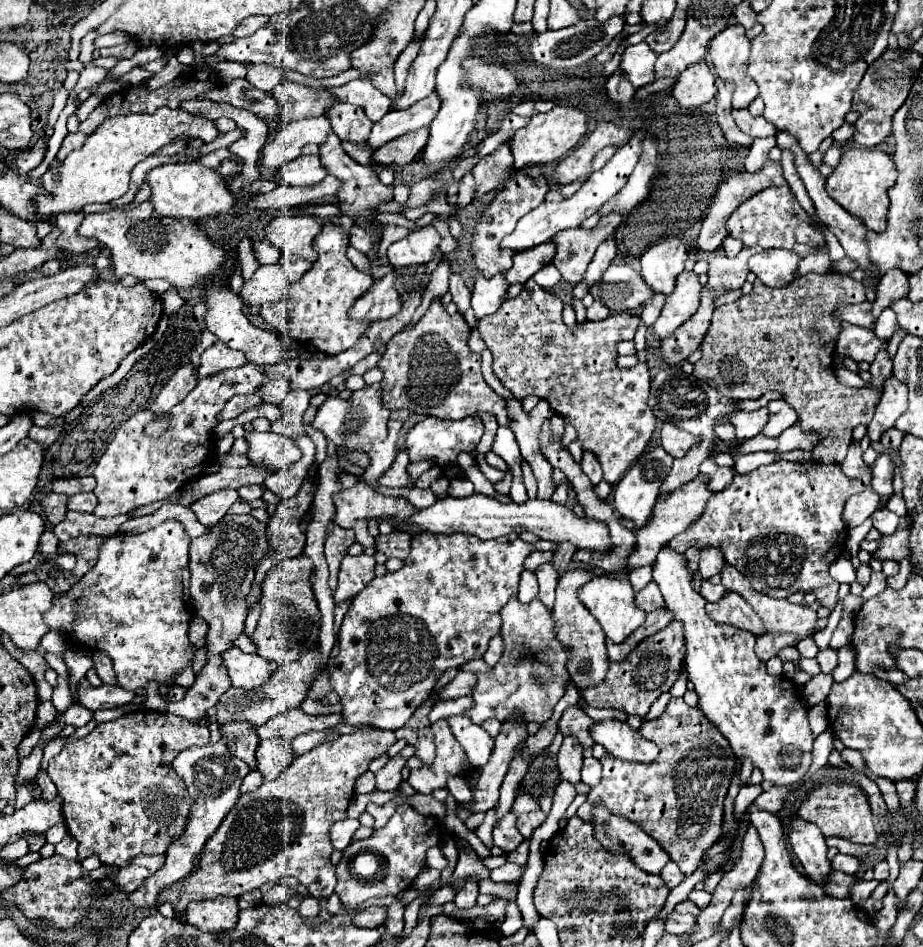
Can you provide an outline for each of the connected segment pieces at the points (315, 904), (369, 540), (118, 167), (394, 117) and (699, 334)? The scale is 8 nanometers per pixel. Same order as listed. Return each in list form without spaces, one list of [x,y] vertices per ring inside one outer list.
[[[305,897],[297,911],[299,911],[299,915],[303,919],[315,919],[319,915],[319,911],[321,911],[321,905],[319,905],[319,901],[315,897]]]
[[[367,519],[356,521],[353,526],[355,541],[361,543],[363,547],[373,547],[373,545],[375,545],[375,539],[369,535],[368,522],[369,520]]]
[[[167,107],[159,109],[157,113],[129,113],[129,115],[117,115],[111,119],[105,119],[101,127],[89,135],[85,145],[77,151],[73,151],[59,167],[49,169],[43,177],[43,189],[47,193],[41,193],[35,197],[37,215],[43,217],[55,217],[59,213],[73,213],[81,211],[85,205],[93,203],[109,203],[113,199],[119,199],[129,189],[129,177],[131,169],[149,157],[159,147],[171,143],[179,135],[199,135],[205,143],[213,141],[217,137],[215,123],[191,115],[187,111],[169,111]]]
[[[433,93],[429,97],[417,101],[409,109],[389,111],[373,125],[369,145],[379,149],[379,147],[383,147],[383,143],[395,139],[397,135],[405,135],[407,131],[417,131],[417,127],[429,125],[431,119],[435,117],[435,111],[439,111],[439,99],[435,99]]]
[[[703,287],[701,289],[701,305],[697,309],[697,313],[685,321],[677,331],[675,335],[669,335],[667,339],[663,339],[661,343],[661,351],[663,351],[663,359],[669,363],[669,365],[675,365],[675,363],[681,363],[685,361],[701,343],[701,339],[705,337],[709,325],[711,325],[711,315],[717,307],[717,301],[721,295],[727,295],[727,291],[715,291],[711,287]]]

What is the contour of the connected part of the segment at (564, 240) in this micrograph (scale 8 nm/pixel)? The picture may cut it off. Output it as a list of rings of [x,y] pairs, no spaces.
[[[611,213],[603,217],[593,229],[563,229],[555,235],[553,243],[557,245],[557,255],[553,259],[553,265],[559,269],[565,281],[579,283],[583,277],[583,271],[591,263],[597,247],[615,235],[615,231],[621,225],[621,215]]]

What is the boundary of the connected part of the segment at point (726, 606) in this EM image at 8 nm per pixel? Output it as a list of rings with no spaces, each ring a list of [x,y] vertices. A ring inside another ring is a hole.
[[[725,591],[725,595],[717,603],[707,603],[705,609],[707,615],[717,623],[729,623],[739,629],[747,629],[753,635],[759,635],[759,631],[763,631],[761,619],[735,591]]]

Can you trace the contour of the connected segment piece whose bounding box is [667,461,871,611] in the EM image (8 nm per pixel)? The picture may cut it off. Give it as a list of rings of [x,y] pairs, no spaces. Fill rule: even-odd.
[[[779,461],[771,465],[761,465],[745,475],[737,473],[727,489],[713,493],[713,497],[705,505],[703,515],[695,519],[687,531],[673,537],[667,545],[675,547],[675,551],[685,551],[687,547],[701,549],[701,543],[719,547],[725,555],[725,561],[731,563],[735,569],[743,571],[743,575],[749,581],[753,581],[759,591],[765,589],[767,595],[783,599],[795,591],[815,593],[817,601],[833,611],[837,605],[839,583],[829,575],[829,565],[845,551],[847,539],[847,525],[841,513],[845,501],[851,495],[863,491],[863,487],[867,487],[869,481],[869,475],[863,475],[859,481],[845,477],[837,463],[825,465],[817,461]]]

